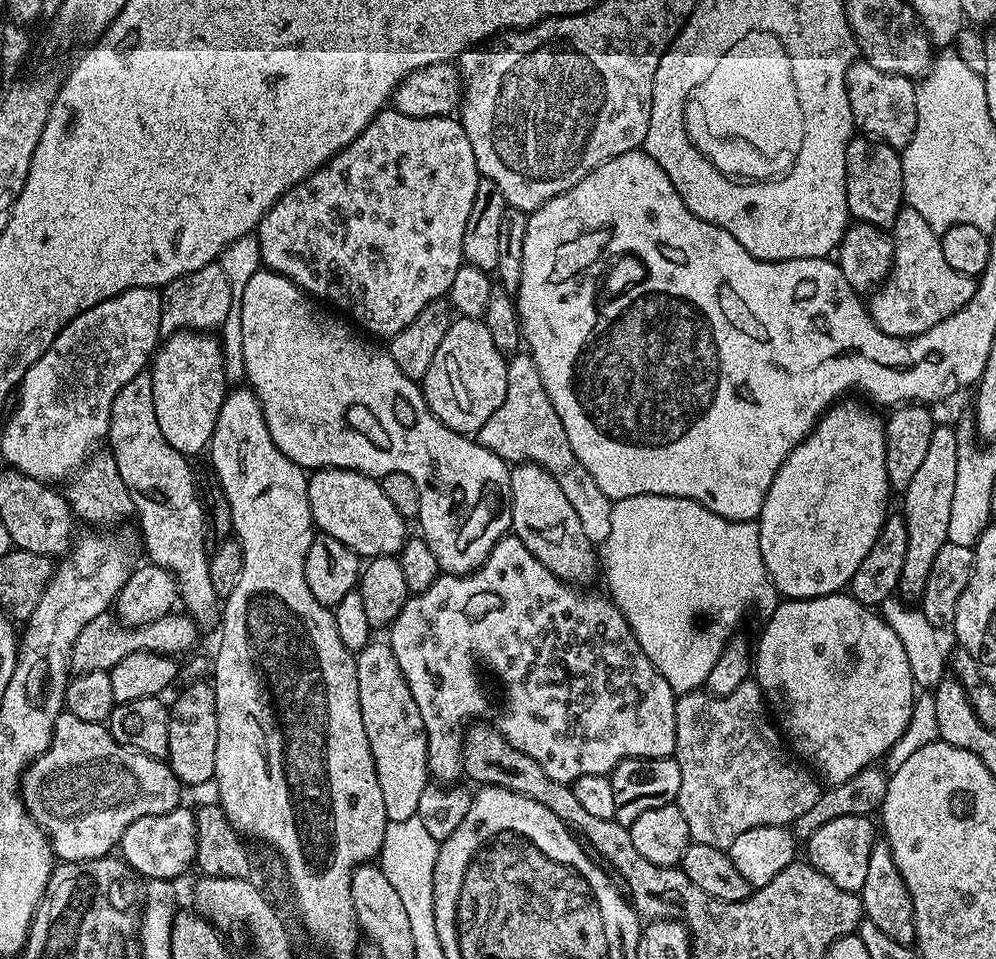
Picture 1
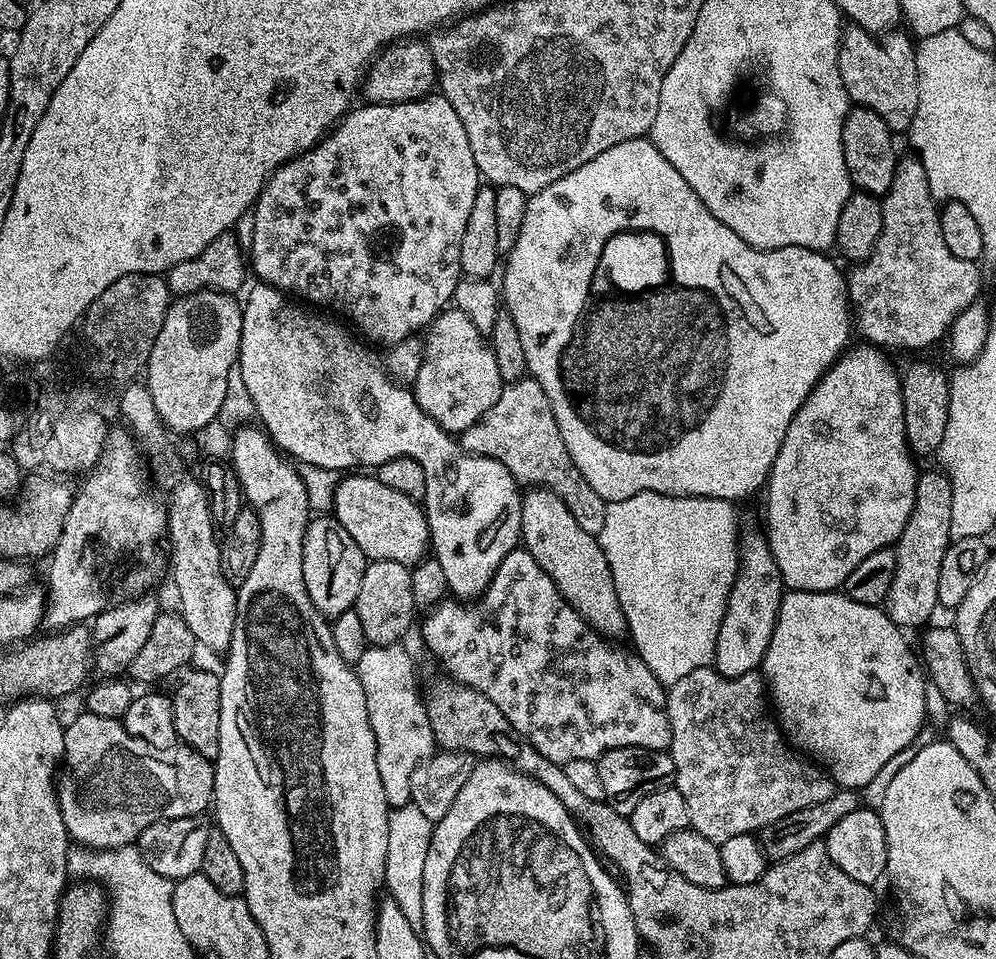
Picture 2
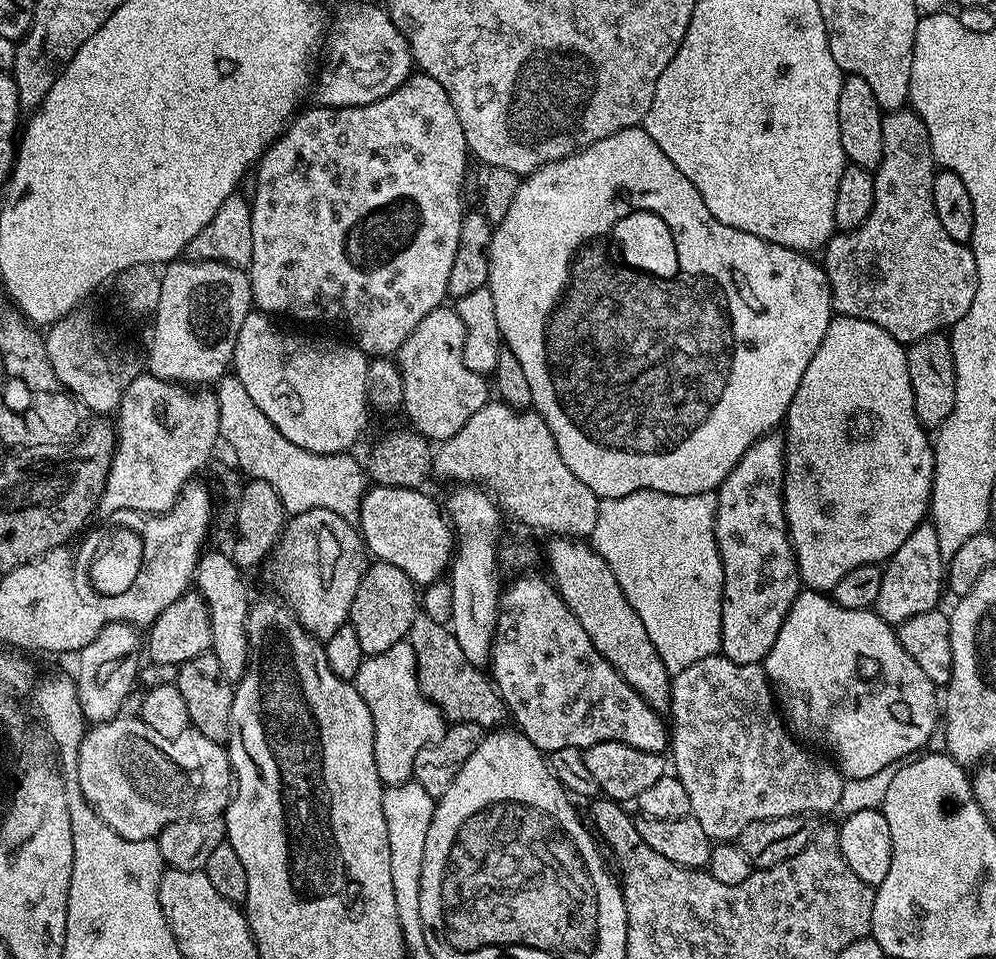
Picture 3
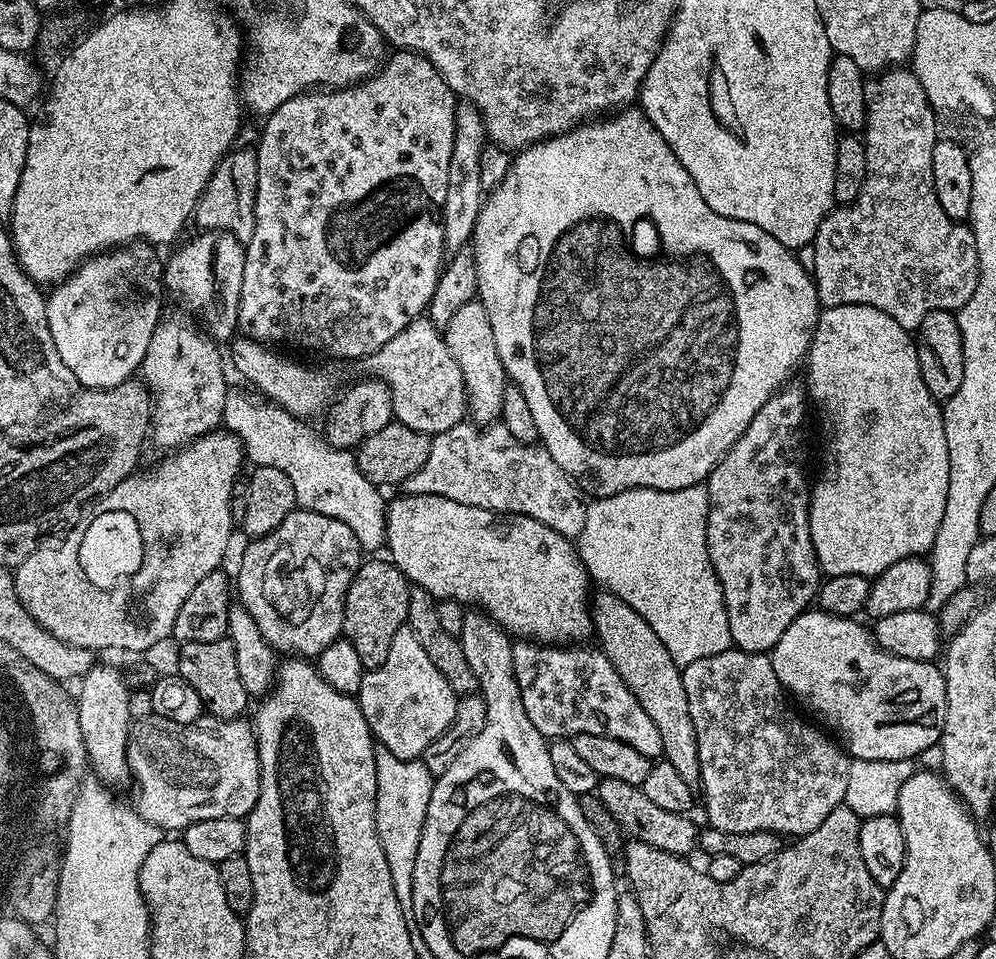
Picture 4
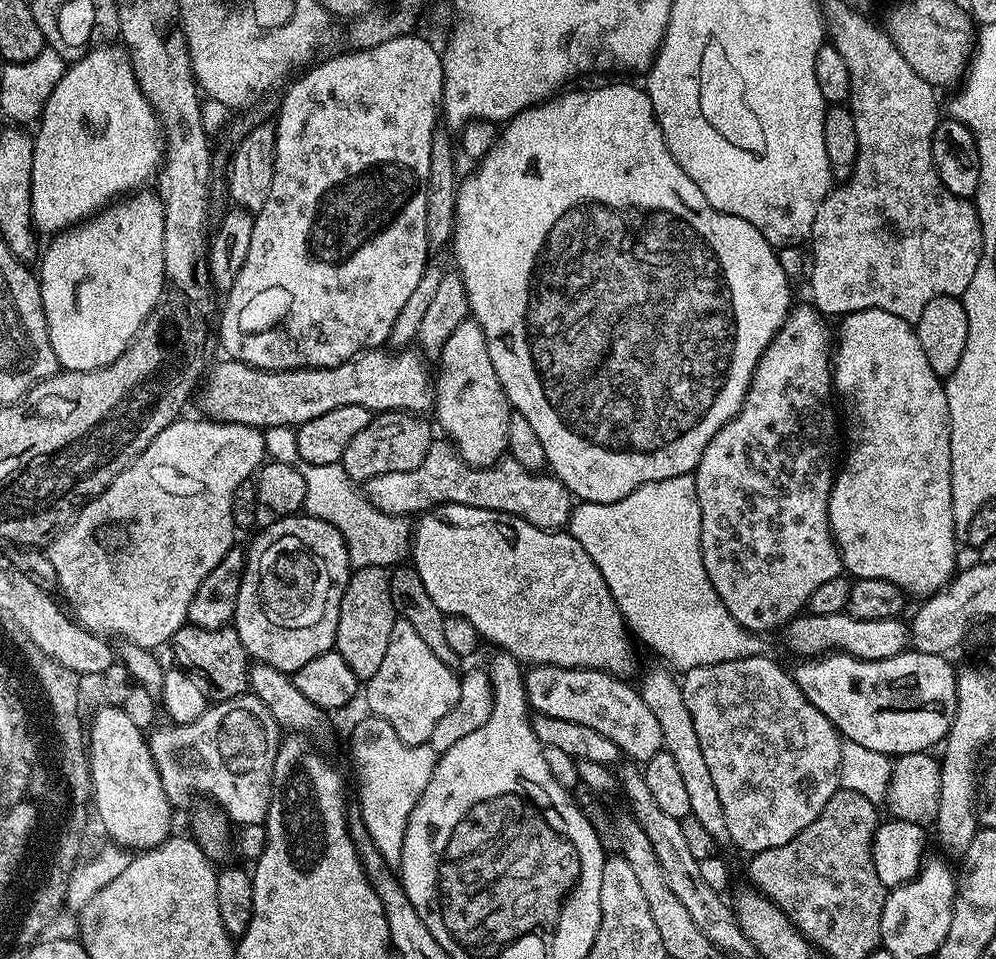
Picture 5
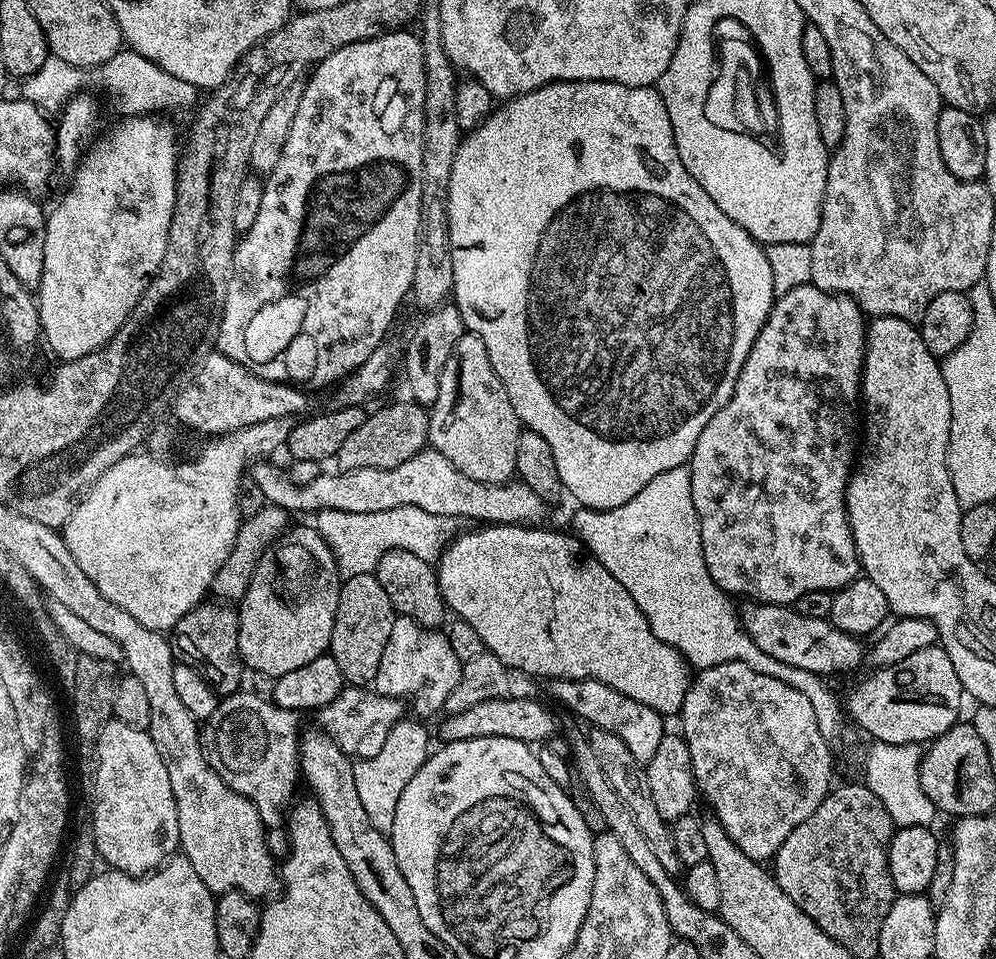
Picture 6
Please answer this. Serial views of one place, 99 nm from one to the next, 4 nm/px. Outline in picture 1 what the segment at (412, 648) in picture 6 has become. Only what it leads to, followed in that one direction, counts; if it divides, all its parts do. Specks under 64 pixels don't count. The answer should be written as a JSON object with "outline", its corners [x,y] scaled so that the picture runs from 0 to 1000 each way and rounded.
{"outline":[[[374,665],[369,668],[363,679],[356,681],[357,698],[359,699],[359,736],[363,736],[363,757],[367,757],[367,770],[371,774],[371,786],[376,786],[376,803],[380,803],[380,820],[384,823],[384,833],[388,840],[388,849],[391,855],[405,857],[407,853],[418,850],[420,835],[424,832],[424,824],[432,820],[432,806],[430,804],[430,771],[428,761],[424,757],[424,745],[420,745],[420,732],[416,732],[416,724],[412,724],[412,715],[400,694],[400,686],[396,686],[394,675],[385,666]]]}

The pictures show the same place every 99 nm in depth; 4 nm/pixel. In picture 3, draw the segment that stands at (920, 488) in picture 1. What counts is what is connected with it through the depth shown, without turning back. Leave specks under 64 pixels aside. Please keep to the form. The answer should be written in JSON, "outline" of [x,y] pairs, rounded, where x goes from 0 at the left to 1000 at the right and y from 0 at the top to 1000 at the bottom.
{"outline":[[[935,544],[923,546],[902,569],[902,574],[887,589],[886,612],[878,631],[881,642],[891,651],[909,651],[918,640],[941,637],[944,624],[950,613],[950,581],[944,577],[940,550]]]}

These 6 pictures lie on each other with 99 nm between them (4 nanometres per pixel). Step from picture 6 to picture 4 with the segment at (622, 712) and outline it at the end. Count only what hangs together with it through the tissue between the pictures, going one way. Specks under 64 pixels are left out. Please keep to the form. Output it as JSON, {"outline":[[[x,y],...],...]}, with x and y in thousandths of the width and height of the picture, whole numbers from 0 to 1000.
{"outline":[[[523,666],[515,670],[516,707],[520,711],[520,719],[524,719],[524,736],[528,736],[532,753],[536,753],[536,758],[551,773],[573,770],[580,765],[604,765],[604,770],[620,770],[620,774],[637,778],[641,786],[649,786],[653,790],[666,789],[667,775],[653,745],[645,740],[641,728],[629,719],[629,711],[620,707],[616,694],[612,694],[605,680],[590,675],[539,672]]]}

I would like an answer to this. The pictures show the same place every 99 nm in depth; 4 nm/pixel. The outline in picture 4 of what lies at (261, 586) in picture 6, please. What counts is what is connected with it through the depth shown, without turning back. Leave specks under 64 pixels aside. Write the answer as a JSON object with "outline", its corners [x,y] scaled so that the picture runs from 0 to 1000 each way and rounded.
{"outline":[[[296,532],[289,539],[285,540],[283,546],[266,559],[259,559],[248,564],[245,577],[241,580],[241,593],[235,596],[235,613],[239,618],[239,629],[255,644],[256,652],[263,659],[263,665],[278,681],[288,682],[293,686],[319,686],[326,680],[336,667],[342,666],[345,658],[345,629],[347,628],[347,615],[351,615],[351,607],[355,599],[360,594],[363,587],[363,572],[359,561],[355,561],[355,553],[347,548],[347,544],[339,544],[339,540],[331,540],[327,536],[318,534],[306,534]]]}

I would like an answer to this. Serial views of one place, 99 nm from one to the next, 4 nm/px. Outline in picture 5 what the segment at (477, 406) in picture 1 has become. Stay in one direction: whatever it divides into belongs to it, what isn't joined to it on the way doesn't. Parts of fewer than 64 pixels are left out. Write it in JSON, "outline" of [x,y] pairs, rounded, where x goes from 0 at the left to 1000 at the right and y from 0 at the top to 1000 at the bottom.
{"outline":[[[366,365],[334,384],[297,384],[293,388],[269,388],[266,384],[253,384],[241,375],[225,373],[222,380],[214,382],[209,397],[208,392],[204,397],[205,410],[201,413],[201,421],[205,424],[204,433],[210,438],[262,448],[300,444],[311,440],[311,436],[320,436],[331,428],[339,428],[339,423],[363,423],[374,432],[430,432],[436,425],[438,401],[435,385],[433,388],[429,379],[431,376],[418,365]]]}

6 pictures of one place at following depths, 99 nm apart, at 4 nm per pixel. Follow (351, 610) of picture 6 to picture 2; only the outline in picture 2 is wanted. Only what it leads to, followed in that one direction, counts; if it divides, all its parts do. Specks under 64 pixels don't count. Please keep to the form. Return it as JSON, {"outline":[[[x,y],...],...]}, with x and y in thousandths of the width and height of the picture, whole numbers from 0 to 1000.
{"outline":[[[370,584],[363,599],[363,612],[355,635],[363,649],[370,673],[392,674],[401,672],[414,655],[414,645],[420,642],[416,632],[416,618],[412,616],[412,592],[404,586]]]}

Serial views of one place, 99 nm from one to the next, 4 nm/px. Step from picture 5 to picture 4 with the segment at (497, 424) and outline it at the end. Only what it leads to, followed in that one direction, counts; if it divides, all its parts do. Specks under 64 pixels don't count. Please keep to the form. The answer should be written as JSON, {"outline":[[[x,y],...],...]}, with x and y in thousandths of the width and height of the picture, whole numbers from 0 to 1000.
{"outline":[[[481,312],[468,315],[468,319],[463,319],[457,325],[456,332],[452,332],[444,345],[448,361],[452,361],[452,369],[456,369],[456,377],[460,377],[464,386],[466,406],[470,412],[469,433],[482,444],[501,439],[508,393],[500,373],[500,361],[496,361],[496,344],[492,344],[488,319],[484,319]]]}

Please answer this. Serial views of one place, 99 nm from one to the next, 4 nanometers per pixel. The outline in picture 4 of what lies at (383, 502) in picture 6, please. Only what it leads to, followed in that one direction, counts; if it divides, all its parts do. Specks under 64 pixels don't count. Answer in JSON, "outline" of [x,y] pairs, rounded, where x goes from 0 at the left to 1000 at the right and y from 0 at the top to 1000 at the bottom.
{"outline":[[[463,440],[435,455],[428,486],[408,498],[404,509],[411,517],[436,515],[452,519],[452,523],[464,523],[464,528],[531,538],[571,561],[580,561],[584,548],[588,548],[590,526],[582,506],[570,497],[568,490],[541,462],[524,462],[504,440],[485,444]]]}

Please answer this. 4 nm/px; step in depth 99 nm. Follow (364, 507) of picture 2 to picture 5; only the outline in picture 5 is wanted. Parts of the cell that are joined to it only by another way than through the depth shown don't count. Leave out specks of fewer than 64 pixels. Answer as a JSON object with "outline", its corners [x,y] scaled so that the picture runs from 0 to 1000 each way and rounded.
{"outline":[[[441,526],[439,530],[431,530],[418,544],[412,559],[412,588],[418,593],[420,603],[424,603],[424,611],[428,611],[428,619],[436,624],[436,632],[440,632],[440,636],[444,636],[447,642],[468,644],[468,649],[473,649],[476,657],[480,657],[482,664],[489,670],[491,667],[492,670],[498,672],[494,674],[503,680],[512,681],[526,694],[555,692],[561,697],[595,697],[601,701],[610,701],[613,705],[634,706],[634,701],[639,697],[639,684],[635,681],[637,667],[631,652],[627,650],[627,641],[620,636],[620,628],[616,628],[616,619],[612,619],[608,611],[608,603],[604,603],[592,578],[588,578],[588,574],[584,574],[584,569],[569,554],[541,551],[507,534],[484,532],[463,526]]]}

